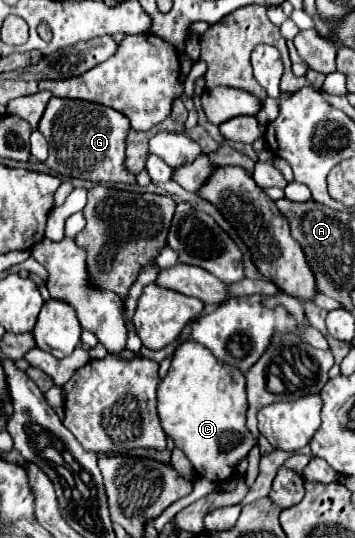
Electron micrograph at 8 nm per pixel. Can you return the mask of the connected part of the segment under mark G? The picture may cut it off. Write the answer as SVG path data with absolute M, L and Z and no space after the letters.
M57 96L49 100L37 126L49 142L49 158L45 164L57 174L91 182L135 184L135 174L125 168L125 136L129 128L127 118L113 108Z

